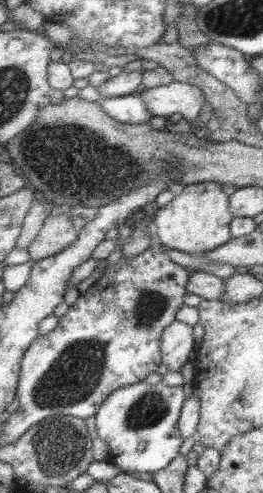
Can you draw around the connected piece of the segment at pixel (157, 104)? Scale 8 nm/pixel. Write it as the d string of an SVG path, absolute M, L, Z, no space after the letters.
M182 82L145 89L139 94L150 117L168 118L172 114L182 116L182 121L193 122L204 106L204 94L200 89Z

